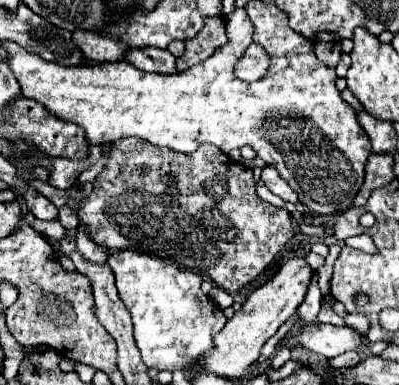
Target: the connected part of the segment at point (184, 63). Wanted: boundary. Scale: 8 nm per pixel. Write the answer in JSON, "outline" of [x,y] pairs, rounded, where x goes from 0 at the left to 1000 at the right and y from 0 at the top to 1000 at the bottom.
{"outline":[[[551,42],[521,47],[506,83],[466,109],[466,135],[441,156],[446,187],[471,182],[476,171],[491,171],[526,151],[546,119],[561,119],[571,109],[561,83],[561,52]]]}

